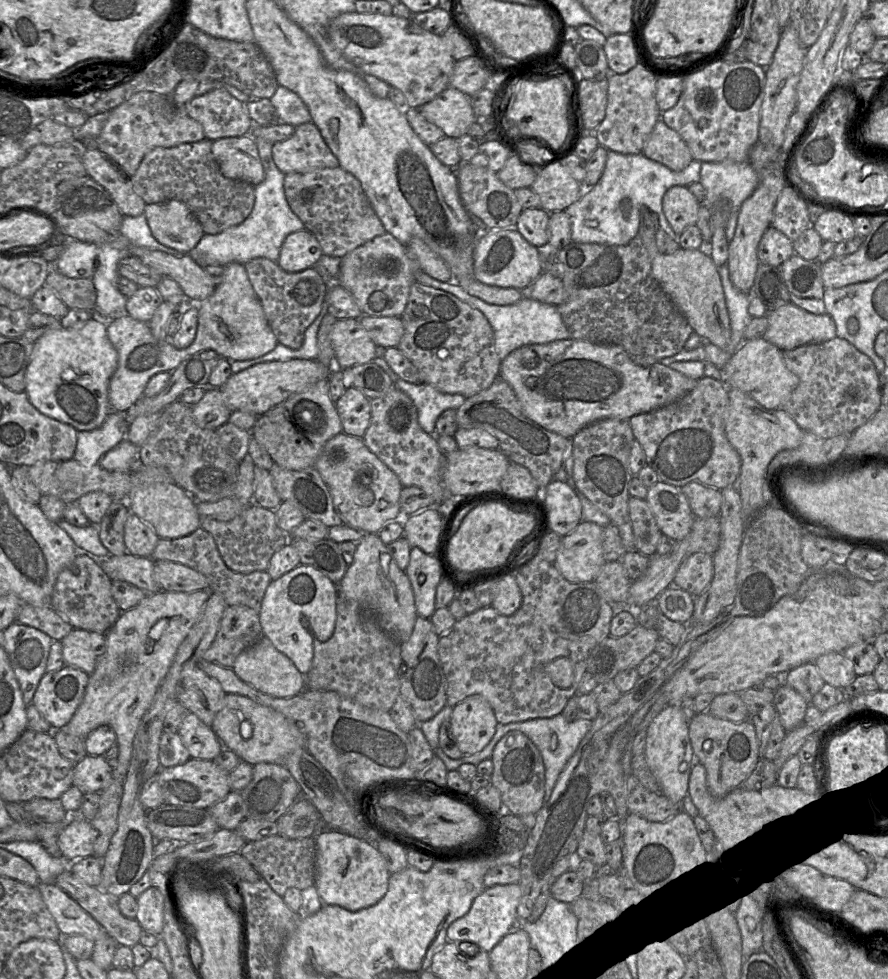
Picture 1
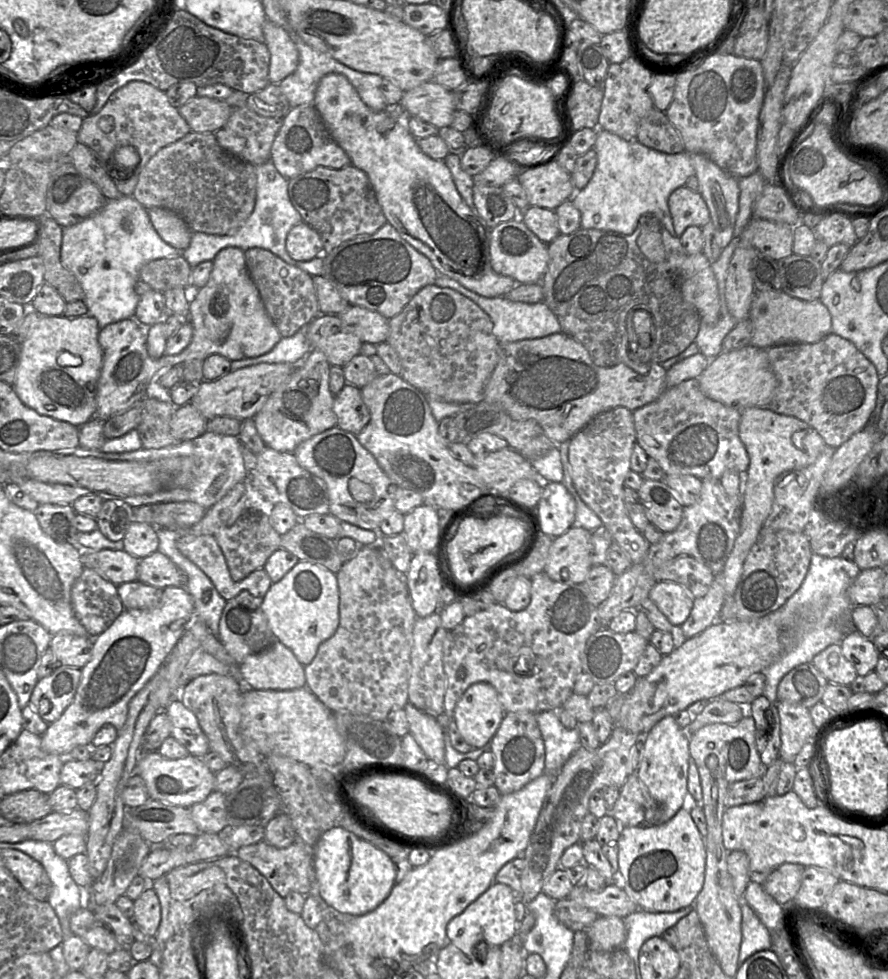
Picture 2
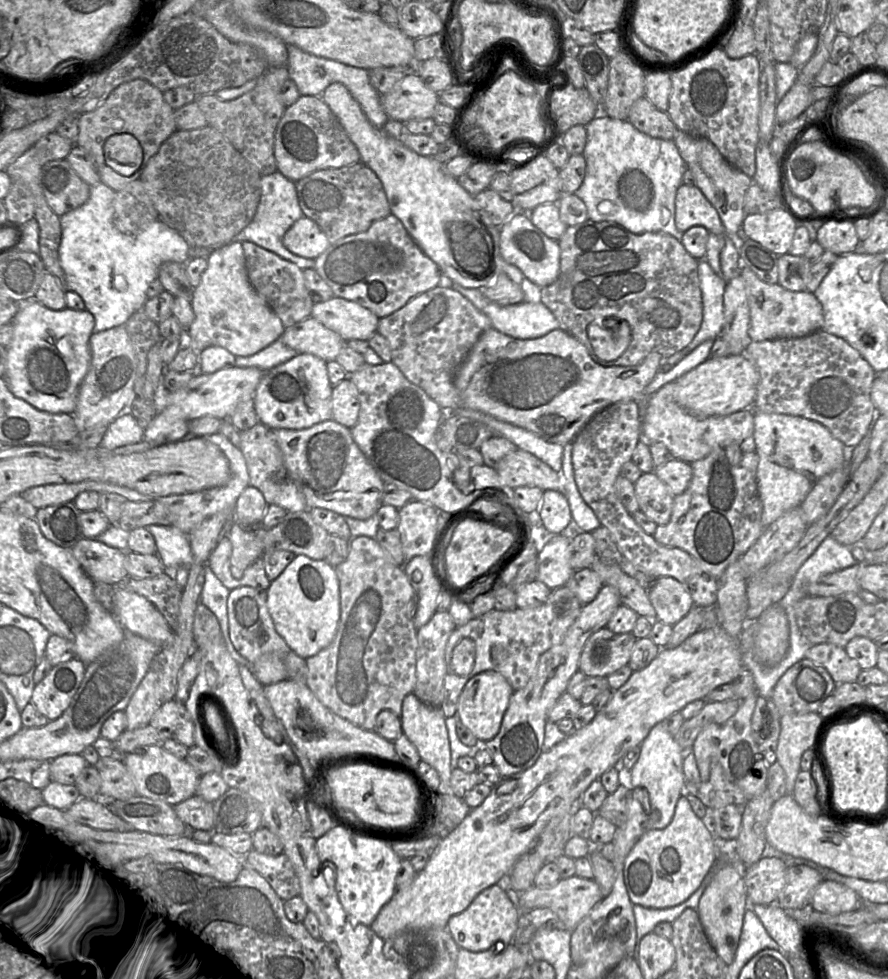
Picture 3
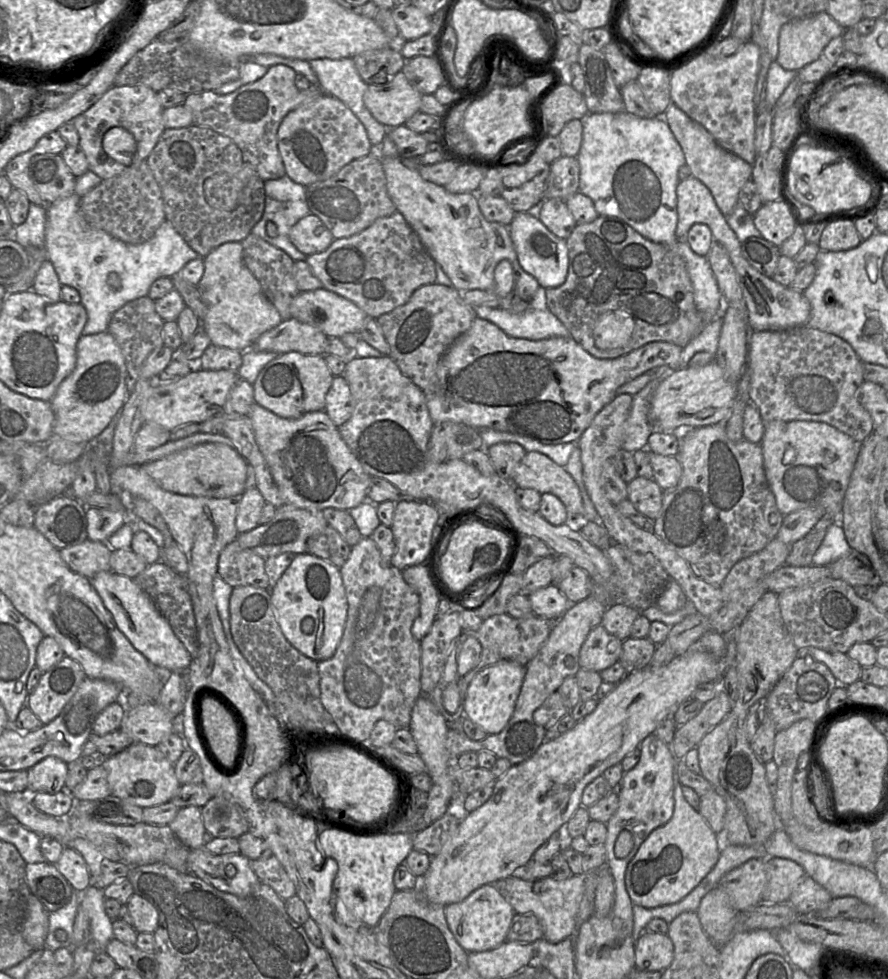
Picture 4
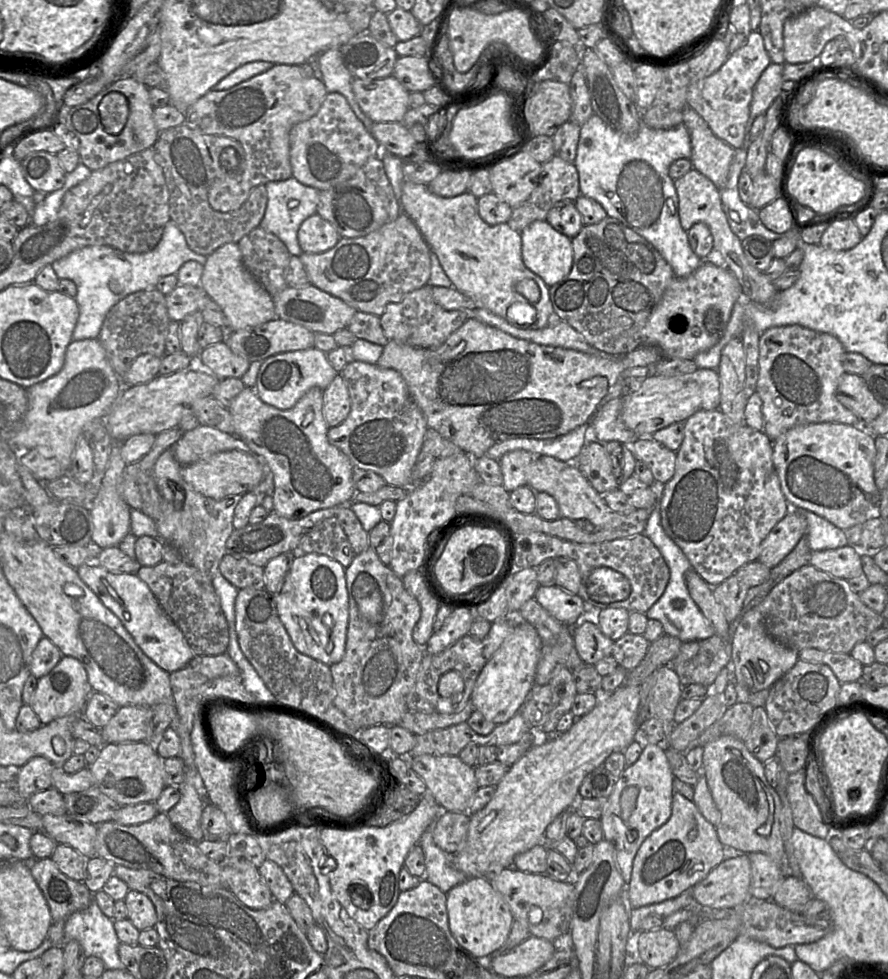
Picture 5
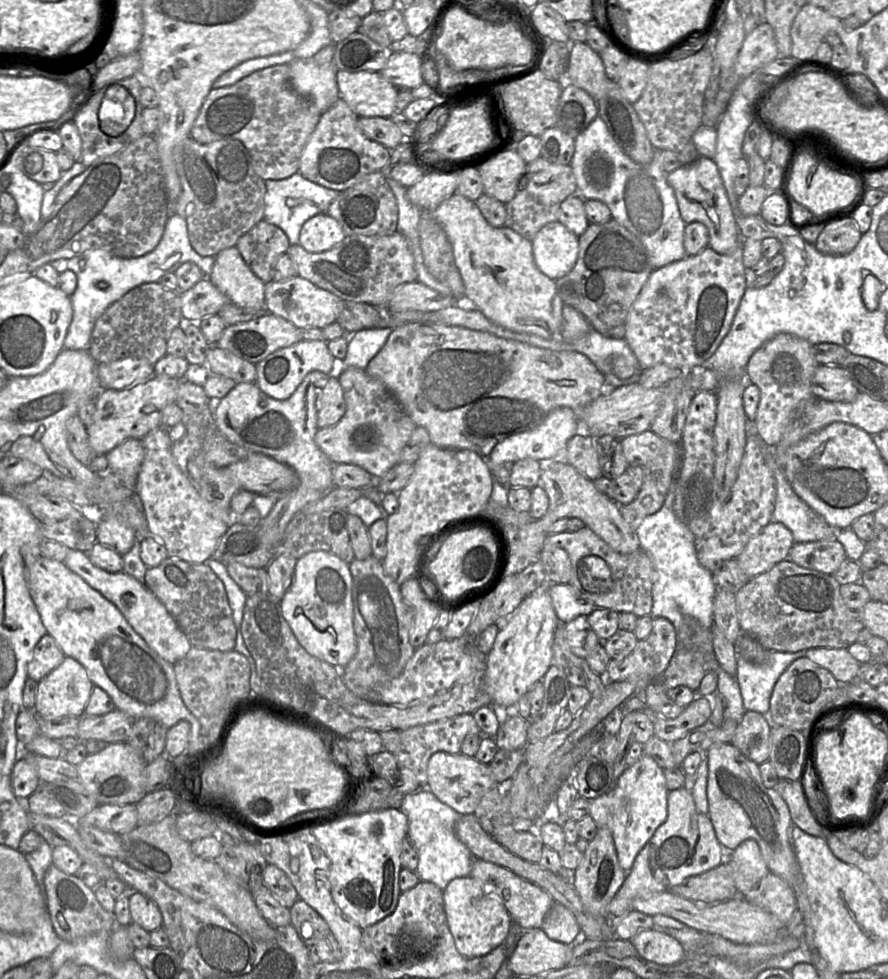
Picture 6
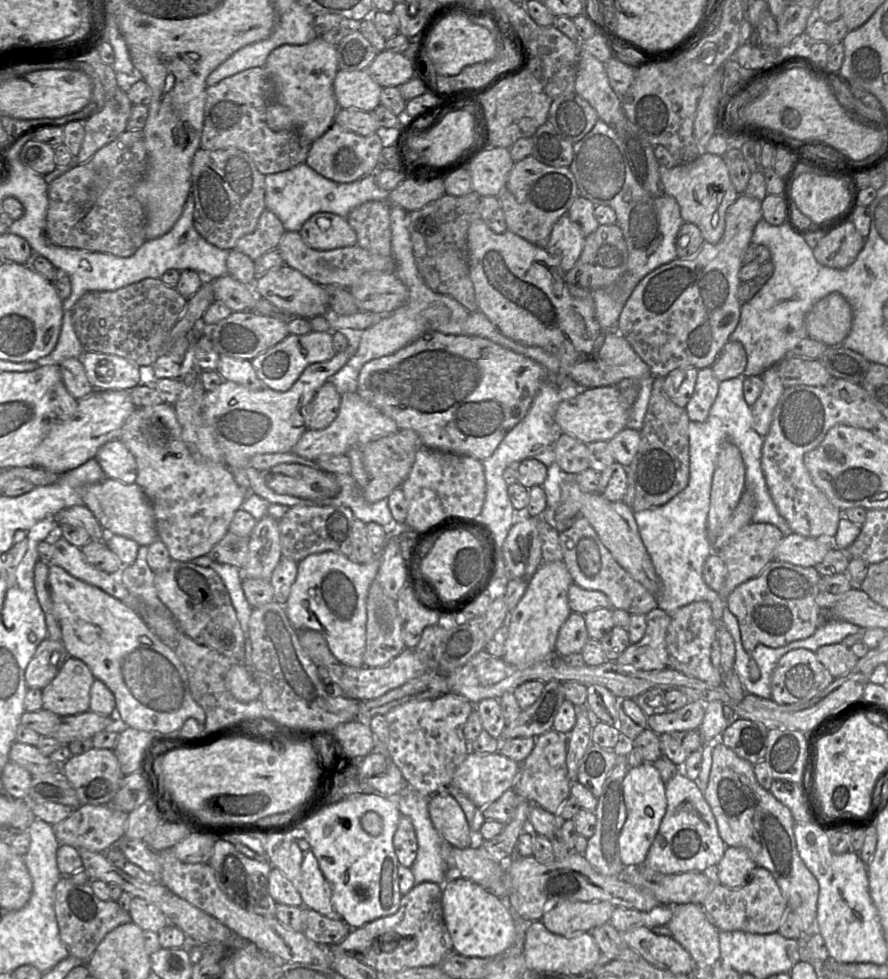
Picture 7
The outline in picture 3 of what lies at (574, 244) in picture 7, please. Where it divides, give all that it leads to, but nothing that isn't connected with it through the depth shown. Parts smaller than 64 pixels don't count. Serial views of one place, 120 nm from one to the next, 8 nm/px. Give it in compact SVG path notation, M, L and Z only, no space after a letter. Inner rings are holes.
M524 214L512 215L500 227L500 252L503 259L519 268L525 278L539 287L555 282L560 271L560 247L558 241L548 238Z

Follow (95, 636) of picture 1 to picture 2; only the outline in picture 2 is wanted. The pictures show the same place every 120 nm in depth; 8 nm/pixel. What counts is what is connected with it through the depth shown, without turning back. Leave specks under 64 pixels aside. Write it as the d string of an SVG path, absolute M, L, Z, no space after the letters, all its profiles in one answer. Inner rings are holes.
M72 633L53 634L49 648L55 656L54 668L70 666L81 669L92 656L94 638Z

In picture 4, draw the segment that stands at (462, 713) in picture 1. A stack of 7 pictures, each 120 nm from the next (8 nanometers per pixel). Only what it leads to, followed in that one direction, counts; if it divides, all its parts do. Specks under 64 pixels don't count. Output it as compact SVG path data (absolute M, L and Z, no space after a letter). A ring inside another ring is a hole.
M500 660L481 670L467 689L464 715L488 735L500 733L513 715L525 673L526 666L511 660Z

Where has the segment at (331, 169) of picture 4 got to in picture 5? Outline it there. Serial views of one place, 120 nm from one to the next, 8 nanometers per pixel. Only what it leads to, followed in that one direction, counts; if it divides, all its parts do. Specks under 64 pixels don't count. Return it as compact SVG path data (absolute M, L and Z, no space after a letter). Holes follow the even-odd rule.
M337 92L327 93L319 111L291 129L289 144L292 177L319 191L327 190L353 177L369 158L376 156L379 147L379 143L356 117L345 97Z

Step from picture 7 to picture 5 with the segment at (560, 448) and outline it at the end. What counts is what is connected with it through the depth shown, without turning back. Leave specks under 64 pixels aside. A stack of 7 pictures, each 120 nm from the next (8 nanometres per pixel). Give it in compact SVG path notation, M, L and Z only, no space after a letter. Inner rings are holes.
M597 441L586 443L574 460L575 465L599 494L619 488L604 443Z

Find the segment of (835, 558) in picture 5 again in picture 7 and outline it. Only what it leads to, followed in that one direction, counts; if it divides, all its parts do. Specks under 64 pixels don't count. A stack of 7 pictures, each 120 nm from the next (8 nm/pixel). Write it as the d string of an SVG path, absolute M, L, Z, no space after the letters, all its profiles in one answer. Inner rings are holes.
M792 533L784 536L779 543L774 560L801 567L815 567L832 547L833 540L820 540Z

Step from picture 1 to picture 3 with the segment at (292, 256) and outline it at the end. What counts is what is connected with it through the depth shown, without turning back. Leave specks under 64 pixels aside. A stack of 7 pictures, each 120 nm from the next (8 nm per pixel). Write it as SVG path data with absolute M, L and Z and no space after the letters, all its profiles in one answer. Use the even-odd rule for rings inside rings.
M305 216L286 231L282 243L291 253L307 259L317 258L330 245L318 224Z

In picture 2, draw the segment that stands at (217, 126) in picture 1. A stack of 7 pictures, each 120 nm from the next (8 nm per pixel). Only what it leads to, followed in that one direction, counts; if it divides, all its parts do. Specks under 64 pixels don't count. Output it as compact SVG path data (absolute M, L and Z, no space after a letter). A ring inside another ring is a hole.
M195 96L178 110L192 132L215 133L225 127L233 108L224 100Z

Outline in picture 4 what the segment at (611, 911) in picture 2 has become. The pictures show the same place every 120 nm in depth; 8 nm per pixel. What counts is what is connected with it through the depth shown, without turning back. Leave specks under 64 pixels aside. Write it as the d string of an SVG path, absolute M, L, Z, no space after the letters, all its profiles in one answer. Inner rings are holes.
M573 875L566 880L546 877L536 881L510 876L506 880L506 900L516 914L532 914L540 921L544 939L556 944L575 932L576 917L584 893L584 876Z

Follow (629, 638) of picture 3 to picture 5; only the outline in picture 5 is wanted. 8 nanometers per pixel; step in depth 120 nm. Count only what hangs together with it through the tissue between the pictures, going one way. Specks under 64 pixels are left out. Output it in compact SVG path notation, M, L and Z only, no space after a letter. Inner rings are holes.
M580 621L572 627L575 648L585 664L595 665L612 654L614 641L590 621Z

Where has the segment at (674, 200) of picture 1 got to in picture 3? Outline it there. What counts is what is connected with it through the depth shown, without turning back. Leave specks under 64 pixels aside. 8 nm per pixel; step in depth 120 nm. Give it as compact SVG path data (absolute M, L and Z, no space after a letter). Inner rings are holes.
M695 185L679 186L675 197L675 225L682 233L693 226L703 226L714 234L725 233L716 209Z

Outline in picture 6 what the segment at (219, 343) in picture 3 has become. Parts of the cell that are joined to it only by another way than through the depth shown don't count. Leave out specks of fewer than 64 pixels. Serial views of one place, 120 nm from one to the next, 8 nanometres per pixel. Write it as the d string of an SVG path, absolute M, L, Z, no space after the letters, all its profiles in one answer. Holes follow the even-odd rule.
M236 246L215 256L212 272L207 278L229 302L268 312L265 309L265 284L251 271Z

